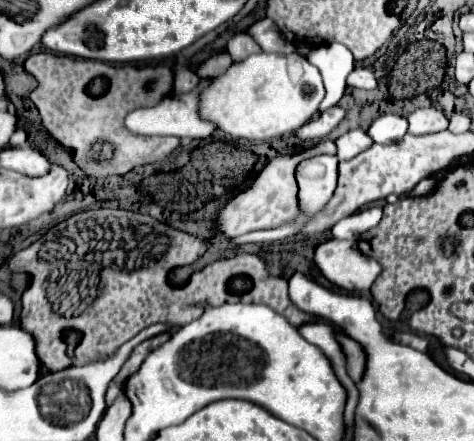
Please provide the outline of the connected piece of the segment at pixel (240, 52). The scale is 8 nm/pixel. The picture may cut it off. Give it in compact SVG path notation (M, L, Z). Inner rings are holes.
M236 32L236 34L228 40L226 50L230 52L232 60L242 60L242 58L254 54L254 52L260 52L260 46L252 40L250 34L246 34L246 32Z

